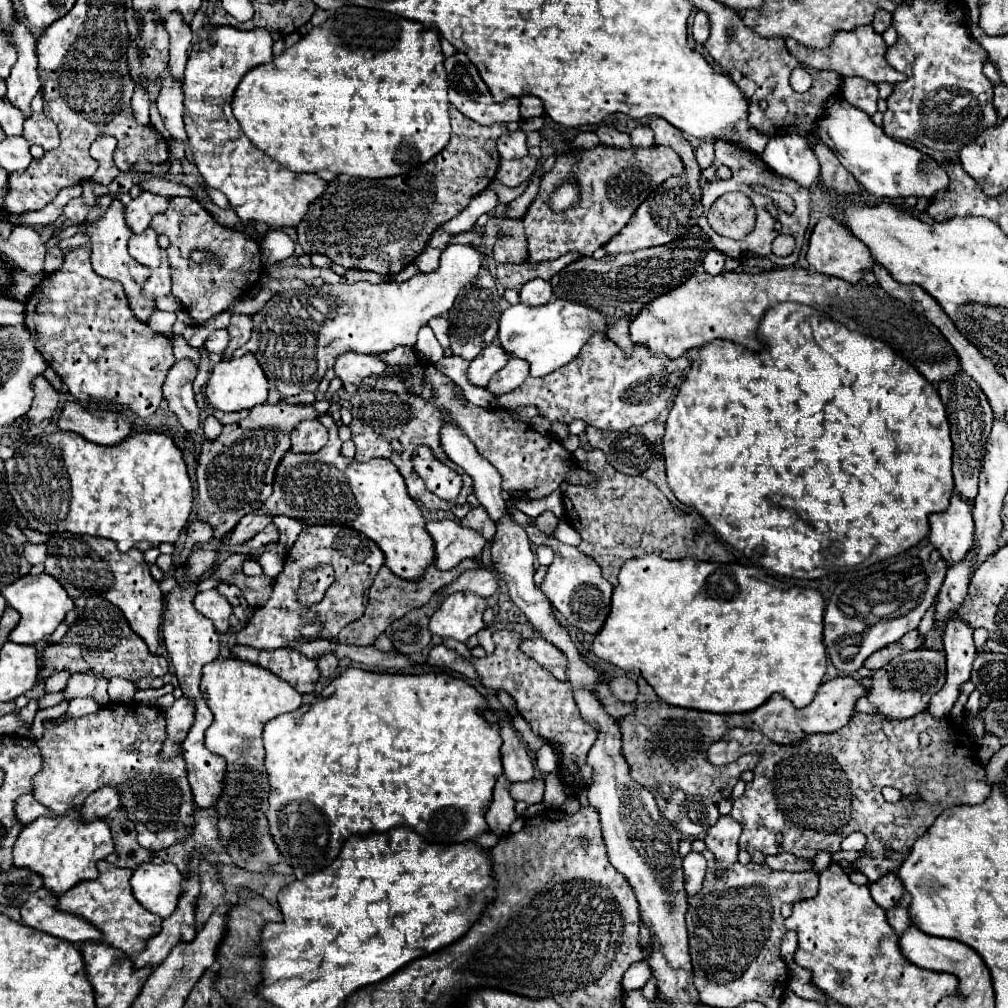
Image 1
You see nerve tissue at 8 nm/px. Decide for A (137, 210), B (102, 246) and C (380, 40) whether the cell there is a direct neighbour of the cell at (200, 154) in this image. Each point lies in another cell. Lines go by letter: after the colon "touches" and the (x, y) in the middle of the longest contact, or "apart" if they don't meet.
A: apart
B: apart
C: touches (248, 137)

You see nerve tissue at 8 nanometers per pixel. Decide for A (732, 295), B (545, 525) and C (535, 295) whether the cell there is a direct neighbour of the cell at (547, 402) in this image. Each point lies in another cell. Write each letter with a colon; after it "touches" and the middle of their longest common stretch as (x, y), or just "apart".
A: touches (658, 354)
B: apart
C: apart

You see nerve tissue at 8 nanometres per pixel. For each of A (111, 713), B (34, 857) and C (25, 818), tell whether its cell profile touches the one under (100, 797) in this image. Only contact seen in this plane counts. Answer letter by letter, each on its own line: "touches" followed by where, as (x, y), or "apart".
A: touches (100, 787)
B: touches (90, 819)
C: apart

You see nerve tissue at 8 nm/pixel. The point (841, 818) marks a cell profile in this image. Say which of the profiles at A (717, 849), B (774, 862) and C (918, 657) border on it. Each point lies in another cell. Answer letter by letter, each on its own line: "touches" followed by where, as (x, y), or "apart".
A: touches (740, 828)
B: touches (790, 853)
C: touches (898, 719)

